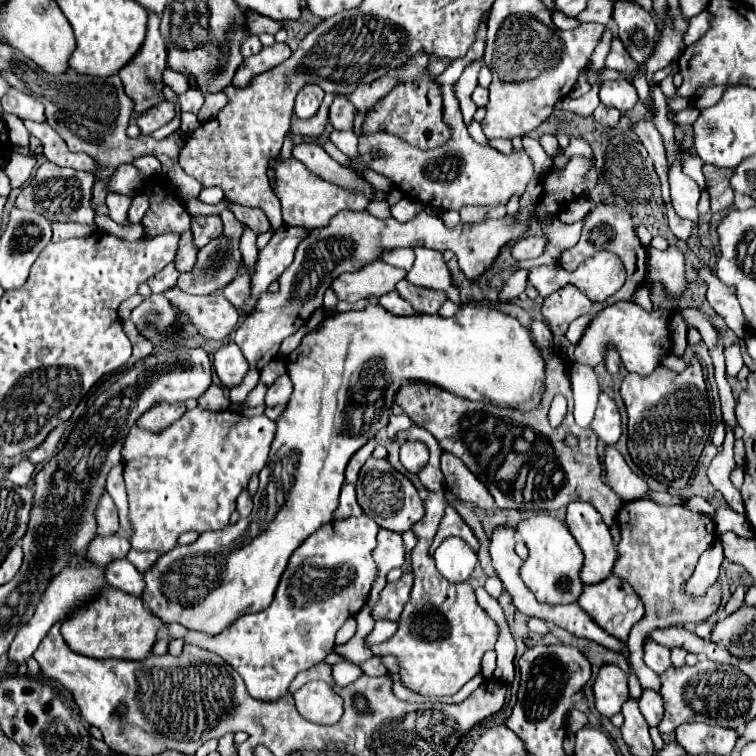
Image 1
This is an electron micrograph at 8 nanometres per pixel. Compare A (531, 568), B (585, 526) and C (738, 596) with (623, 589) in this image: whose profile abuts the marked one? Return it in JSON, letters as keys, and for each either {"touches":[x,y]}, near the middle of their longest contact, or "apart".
{"A":{"touches":[581,594]},"B":{"touches":[599,582]},"C":"apart"}

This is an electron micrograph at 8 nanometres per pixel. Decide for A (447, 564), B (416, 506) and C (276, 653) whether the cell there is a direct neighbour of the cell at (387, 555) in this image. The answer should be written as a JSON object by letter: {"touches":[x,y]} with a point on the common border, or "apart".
{"A":"apart","B":{"touches":[391,530]},"C":{"touches":[376,566]}}

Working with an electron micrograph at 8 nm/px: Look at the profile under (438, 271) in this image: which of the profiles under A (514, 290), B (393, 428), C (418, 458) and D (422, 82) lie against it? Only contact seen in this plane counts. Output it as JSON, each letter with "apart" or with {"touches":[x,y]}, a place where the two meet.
{"A":"apart","B":"apart","C":"apart","D":"apart"}

